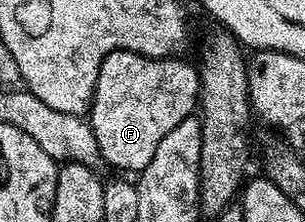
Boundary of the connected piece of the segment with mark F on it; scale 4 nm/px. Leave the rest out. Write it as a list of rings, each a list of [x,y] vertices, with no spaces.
[[[115,50],[106,56],[102,68],[98,70],[98,84],[92,97],[90,123],[97,148],[101,150],[105,163],[120,170],[142,172],[154,160],[162,136],[173,130],[182,120],[193,117],[200,97],[200,72],[195,65],[179,62],[179,57],[147,58],[145,54],[135,54],[129,50]]]

